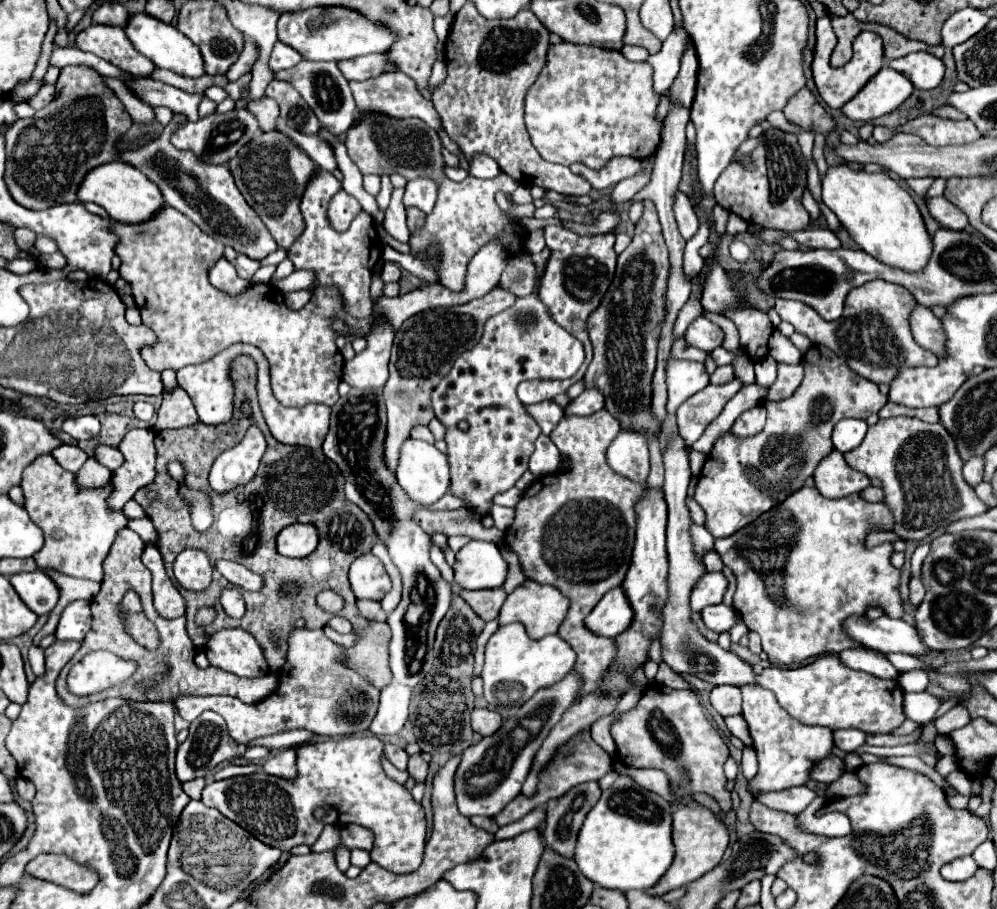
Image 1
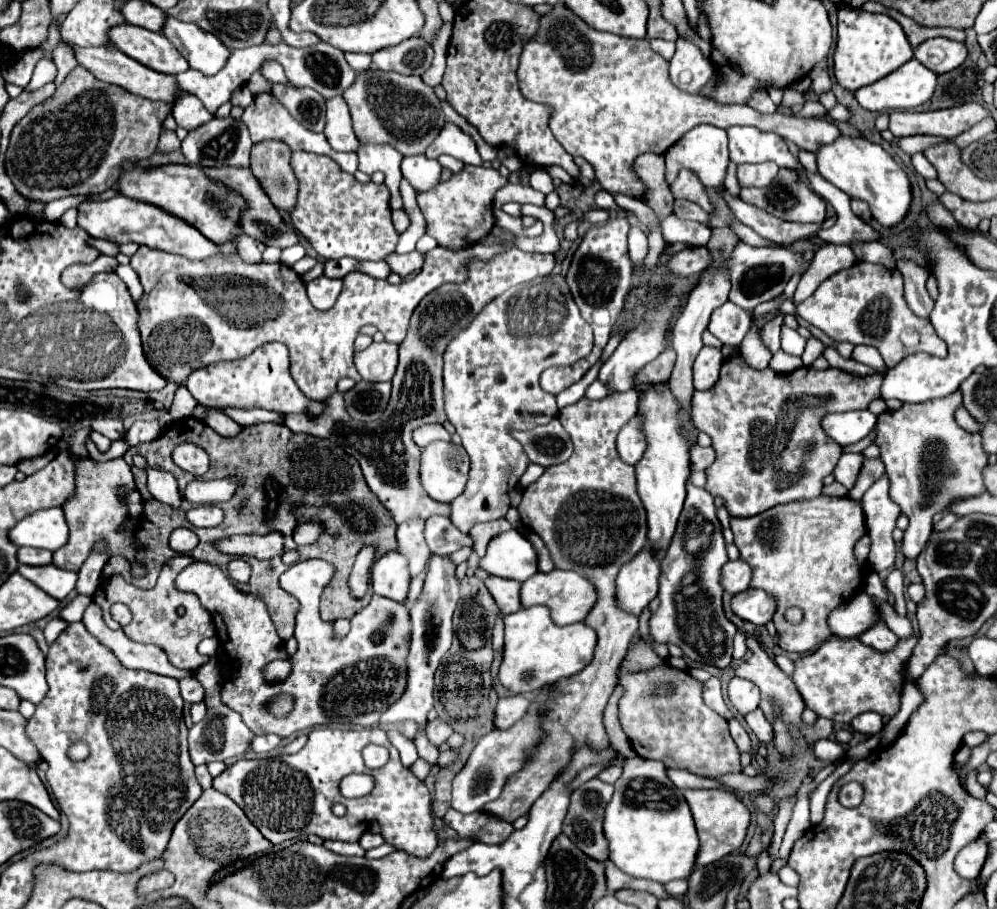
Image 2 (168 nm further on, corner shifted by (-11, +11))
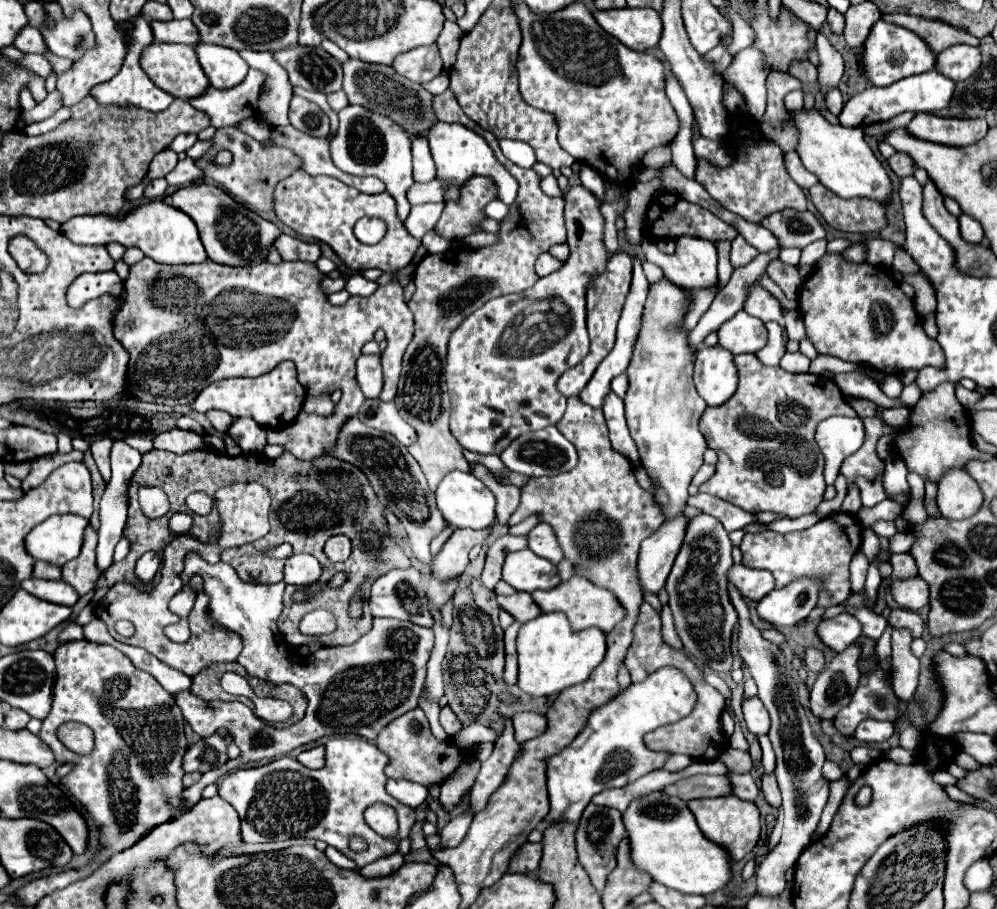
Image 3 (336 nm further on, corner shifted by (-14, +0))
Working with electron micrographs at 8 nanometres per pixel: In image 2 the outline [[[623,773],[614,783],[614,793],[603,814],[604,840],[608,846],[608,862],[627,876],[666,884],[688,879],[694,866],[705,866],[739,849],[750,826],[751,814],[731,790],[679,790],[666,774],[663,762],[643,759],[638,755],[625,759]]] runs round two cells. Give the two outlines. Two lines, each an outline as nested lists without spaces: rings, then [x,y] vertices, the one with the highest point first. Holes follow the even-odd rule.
[[[638,755],[625,759],[623,773],[603,814],[608,862],[627,876],[666,884],[688,879],[694,869],[699,839],[682,790],[669,780],[663,762]]]
[[[692,789],[683,794],[691,810],[699,839],[694,866],[705,866],[739,849],[750,826],[751,814],[740,798],[731,790]]]

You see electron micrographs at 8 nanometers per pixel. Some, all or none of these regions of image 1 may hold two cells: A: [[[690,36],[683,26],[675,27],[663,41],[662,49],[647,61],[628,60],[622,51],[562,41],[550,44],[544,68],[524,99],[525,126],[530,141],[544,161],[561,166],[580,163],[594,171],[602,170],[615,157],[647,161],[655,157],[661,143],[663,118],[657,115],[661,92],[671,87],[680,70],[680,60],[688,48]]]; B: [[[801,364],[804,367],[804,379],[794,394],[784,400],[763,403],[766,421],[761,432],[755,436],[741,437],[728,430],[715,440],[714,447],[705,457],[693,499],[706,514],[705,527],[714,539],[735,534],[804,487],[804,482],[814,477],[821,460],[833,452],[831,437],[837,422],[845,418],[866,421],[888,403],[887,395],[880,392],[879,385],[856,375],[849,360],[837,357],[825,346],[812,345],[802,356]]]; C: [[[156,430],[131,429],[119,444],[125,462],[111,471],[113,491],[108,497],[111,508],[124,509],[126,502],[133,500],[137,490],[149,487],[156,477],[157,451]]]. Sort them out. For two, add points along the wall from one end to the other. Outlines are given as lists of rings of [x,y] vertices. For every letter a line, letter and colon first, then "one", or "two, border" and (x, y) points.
A: two, border (647, 60), (652, 69), (652, 86), (660, 93)
B: one
C: one

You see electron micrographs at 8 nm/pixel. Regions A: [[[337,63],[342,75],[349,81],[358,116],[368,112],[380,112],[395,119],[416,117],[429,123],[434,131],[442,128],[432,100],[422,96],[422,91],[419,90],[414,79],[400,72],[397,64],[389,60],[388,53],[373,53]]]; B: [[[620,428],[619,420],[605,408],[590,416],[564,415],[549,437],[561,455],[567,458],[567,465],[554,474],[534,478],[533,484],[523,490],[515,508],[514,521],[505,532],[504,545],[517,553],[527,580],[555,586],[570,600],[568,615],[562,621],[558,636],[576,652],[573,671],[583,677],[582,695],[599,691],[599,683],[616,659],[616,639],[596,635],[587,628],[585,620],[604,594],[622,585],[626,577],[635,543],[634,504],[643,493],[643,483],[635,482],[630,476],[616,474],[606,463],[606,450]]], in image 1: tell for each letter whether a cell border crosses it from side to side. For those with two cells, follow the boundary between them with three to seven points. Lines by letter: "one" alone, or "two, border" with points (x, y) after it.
A: two, border (398, 71), (381, 73), (363, 80), (349, 81)
B: one

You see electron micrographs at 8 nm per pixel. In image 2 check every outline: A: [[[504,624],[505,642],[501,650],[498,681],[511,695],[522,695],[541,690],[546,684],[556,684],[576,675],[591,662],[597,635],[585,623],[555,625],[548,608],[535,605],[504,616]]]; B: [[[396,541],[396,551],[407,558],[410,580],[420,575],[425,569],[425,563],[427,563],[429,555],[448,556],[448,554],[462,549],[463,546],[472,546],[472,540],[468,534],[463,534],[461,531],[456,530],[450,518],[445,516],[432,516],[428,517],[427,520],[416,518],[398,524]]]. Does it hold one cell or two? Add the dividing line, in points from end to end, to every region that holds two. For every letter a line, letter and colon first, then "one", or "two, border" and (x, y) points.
A: one
B: two, border (425, 520), (423, 538), (431, 553)

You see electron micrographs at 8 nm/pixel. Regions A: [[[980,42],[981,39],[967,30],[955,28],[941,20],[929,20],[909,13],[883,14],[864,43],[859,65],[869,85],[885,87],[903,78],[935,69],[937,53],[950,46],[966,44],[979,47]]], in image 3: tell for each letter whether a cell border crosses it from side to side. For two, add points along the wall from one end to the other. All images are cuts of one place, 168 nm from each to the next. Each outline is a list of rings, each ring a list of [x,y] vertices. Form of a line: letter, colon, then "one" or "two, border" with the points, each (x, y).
A: two, border (881, 19), (911, 29), (936, 53)

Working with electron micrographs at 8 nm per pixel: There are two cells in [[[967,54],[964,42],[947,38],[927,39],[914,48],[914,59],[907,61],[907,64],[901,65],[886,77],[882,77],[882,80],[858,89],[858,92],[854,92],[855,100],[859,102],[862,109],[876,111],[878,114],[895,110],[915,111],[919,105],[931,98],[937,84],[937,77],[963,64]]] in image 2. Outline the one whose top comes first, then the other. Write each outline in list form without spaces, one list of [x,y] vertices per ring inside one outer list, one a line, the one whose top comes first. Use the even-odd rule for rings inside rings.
[[[932,38],[914,48],[914,59],[935,72],[937,76],[948,73],[963,64],[968,51],[964,42],[947,38]]]
[[[911,59],[907,61],[907,64],[901,65],[894,72],[882,77],[882,80],[866,85],[866,88],[858,89],[858,92],[854,92],[855,100],[859,102],[862,109],[876,111],[878,114],[895,110],[915,111],[919,105],[921,106],[931,98],[937,84],[937,77],[935,72],[919,63],[917,59]]]

